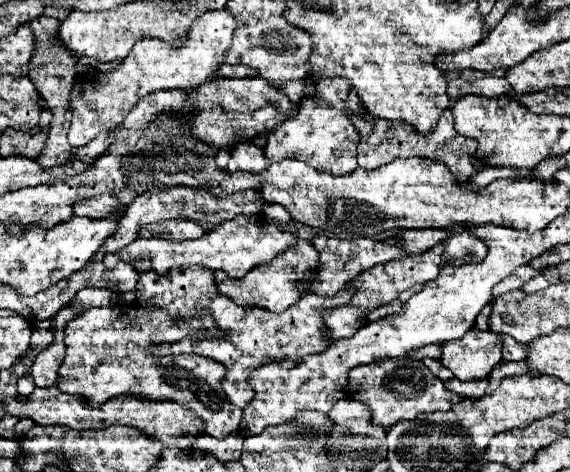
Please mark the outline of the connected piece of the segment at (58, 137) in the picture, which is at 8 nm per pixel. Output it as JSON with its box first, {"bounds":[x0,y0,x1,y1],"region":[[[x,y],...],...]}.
{"bounds":[29,16,79,168],"region":[[[39,16],[35,18],[31,28],[35,30],[35,54],[31,58],[29,64],[29,78],[35,84],[37,92],[43,96],[43,100],[47,108],[53,112],[53,126],[51,126],[51,134],[49,134],[49,142],[45,146],[45,152],[35,159],[43,168],[53,168],[53,166],[61,166],[65,162],[69,162],[69,158],[77,158],[77,148],[71,148],[67,144],[67,134],[70,129],[72,113],[69,107],[69,94],[73,90],[73,84],[77,80],[77,62],[79,58],[71,52],[65,50],[65,46],[59,42],[59,20],[57,18],[47,18],[47,16]]]}

